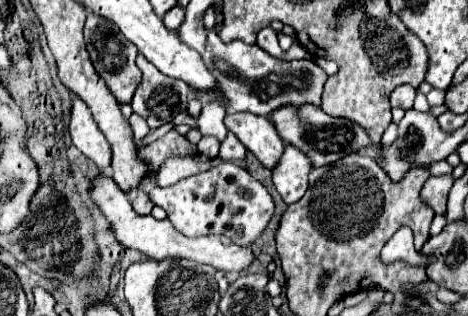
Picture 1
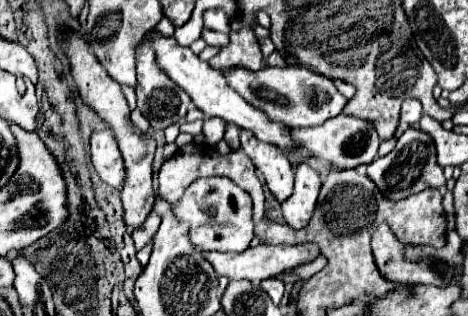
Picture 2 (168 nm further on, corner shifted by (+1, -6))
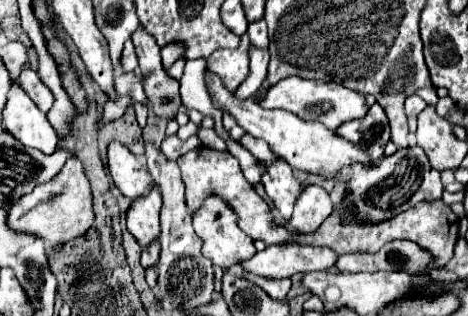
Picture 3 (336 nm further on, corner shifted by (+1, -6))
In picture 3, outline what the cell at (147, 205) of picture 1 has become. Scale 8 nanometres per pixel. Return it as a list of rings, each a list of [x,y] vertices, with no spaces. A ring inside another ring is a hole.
[[[152,242],[150,246],[146,246],[142,250],[142,266],[144,268],[154,268],[158,264],[158,258],[160,258],[160,244],[158,242]]]

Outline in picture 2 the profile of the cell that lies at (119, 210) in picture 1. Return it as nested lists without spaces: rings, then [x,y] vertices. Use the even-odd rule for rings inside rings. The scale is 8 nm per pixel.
[[[258,244],[256,248],[248,248],[244,252],[200,252],[202,258],[206,258],[218,276],[226,276],[230,280],[250,280],[250,282],[260,282],[272,276],[278,276],[286,268],[296,268],[300,264],[312,262],[318,256],[318,246],[316,244],[298,244],[298,246],[268,246],[268,244]]]

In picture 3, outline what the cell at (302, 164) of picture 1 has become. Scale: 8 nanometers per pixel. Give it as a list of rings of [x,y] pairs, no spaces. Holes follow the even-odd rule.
[[[306,186],[294,206],[294,214],[290,218],[290,226],[296,228],[300,234],[310,234],[318,230],[318,226],[332,214],[332,200],[328,192],[320,186]]]

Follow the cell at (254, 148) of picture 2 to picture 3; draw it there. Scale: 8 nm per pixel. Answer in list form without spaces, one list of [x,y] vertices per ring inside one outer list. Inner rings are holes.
[[[278,160],[274,166],[266,168],[262,176],[262,184],[268,198],[274,202],[282,218],[288,222],[288,218],[294,212],[294,202],[302,192],[302,184],[294,178],[292,168],[284,160]]]

